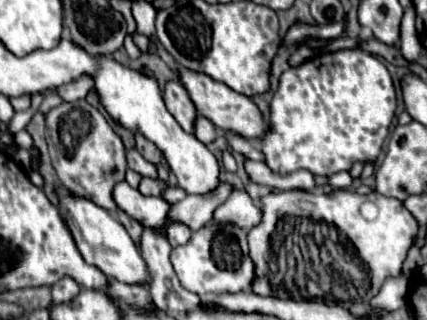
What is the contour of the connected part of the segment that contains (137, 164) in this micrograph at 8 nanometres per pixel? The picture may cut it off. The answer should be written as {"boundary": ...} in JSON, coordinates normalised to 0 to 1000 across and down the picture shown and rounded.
{"boundary":[[[307,466],[297,472],[297,519],[302,528],[314,531],[333,553],[370,556],[368,528],[361,513],[347,506],[333,484],[319,469]]]}

